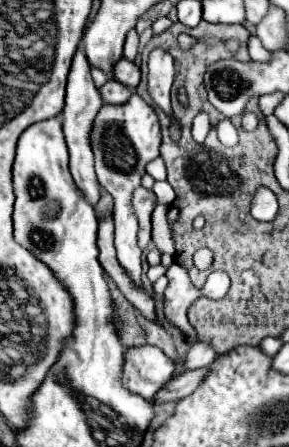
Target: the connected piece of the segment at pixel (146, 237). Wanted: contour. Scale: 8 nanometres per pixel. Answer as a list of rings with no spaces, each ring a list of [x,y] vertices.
[[[139,187],[133,197],[133,209],[139,217],[139,247],[145,249],[151,243],[151,213],[157,205],[157,197],[153,189],[145,187]]]

